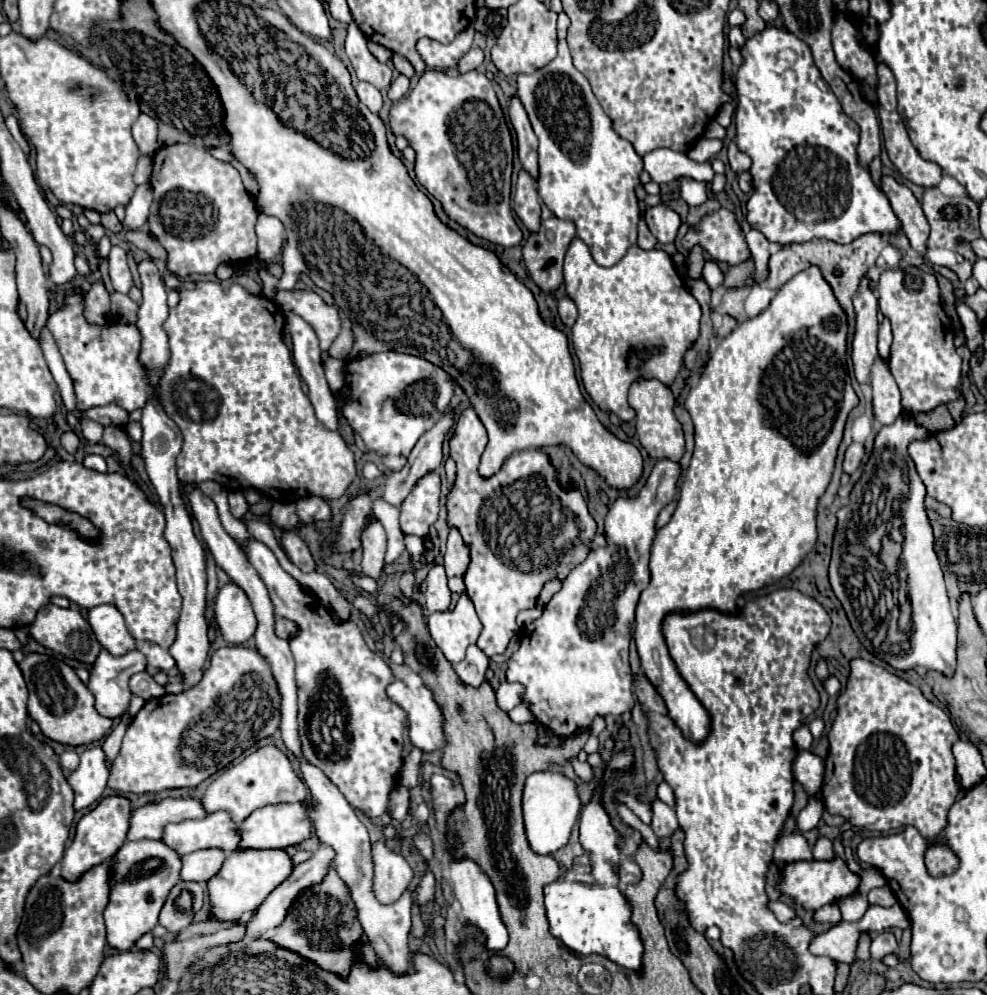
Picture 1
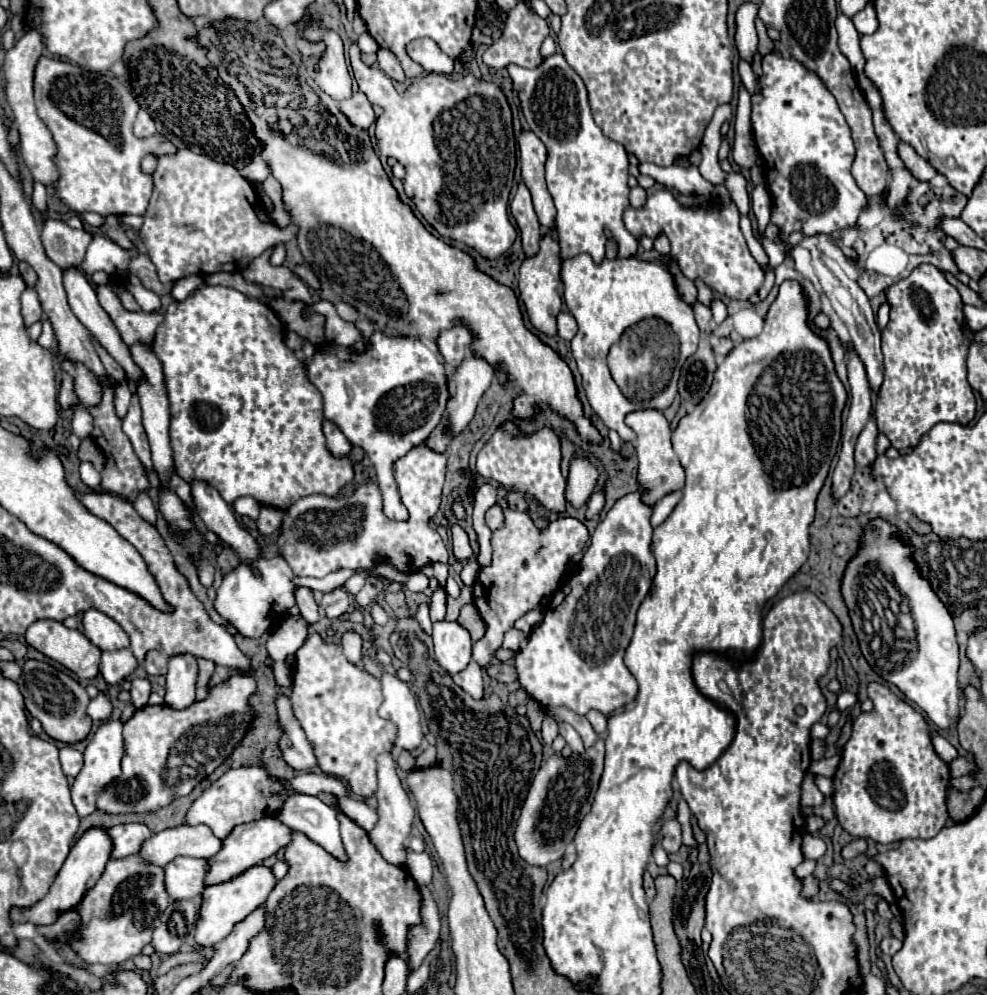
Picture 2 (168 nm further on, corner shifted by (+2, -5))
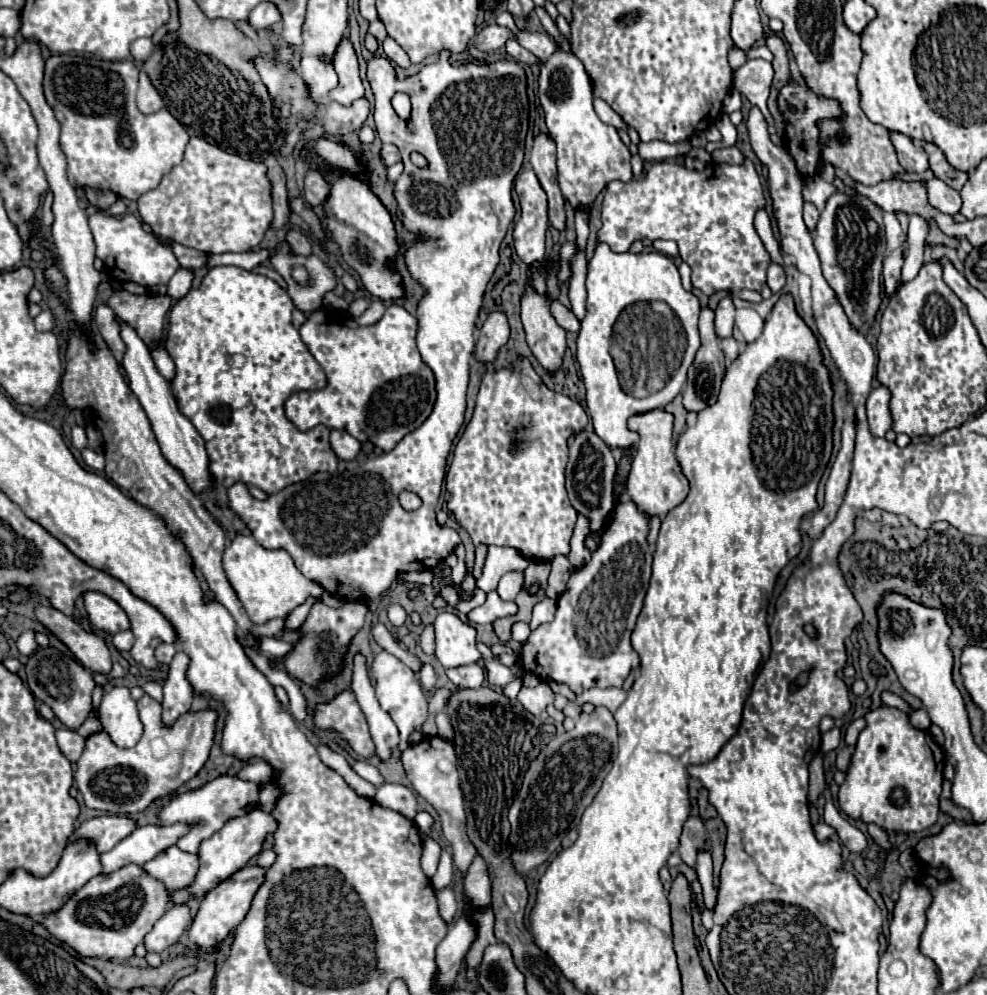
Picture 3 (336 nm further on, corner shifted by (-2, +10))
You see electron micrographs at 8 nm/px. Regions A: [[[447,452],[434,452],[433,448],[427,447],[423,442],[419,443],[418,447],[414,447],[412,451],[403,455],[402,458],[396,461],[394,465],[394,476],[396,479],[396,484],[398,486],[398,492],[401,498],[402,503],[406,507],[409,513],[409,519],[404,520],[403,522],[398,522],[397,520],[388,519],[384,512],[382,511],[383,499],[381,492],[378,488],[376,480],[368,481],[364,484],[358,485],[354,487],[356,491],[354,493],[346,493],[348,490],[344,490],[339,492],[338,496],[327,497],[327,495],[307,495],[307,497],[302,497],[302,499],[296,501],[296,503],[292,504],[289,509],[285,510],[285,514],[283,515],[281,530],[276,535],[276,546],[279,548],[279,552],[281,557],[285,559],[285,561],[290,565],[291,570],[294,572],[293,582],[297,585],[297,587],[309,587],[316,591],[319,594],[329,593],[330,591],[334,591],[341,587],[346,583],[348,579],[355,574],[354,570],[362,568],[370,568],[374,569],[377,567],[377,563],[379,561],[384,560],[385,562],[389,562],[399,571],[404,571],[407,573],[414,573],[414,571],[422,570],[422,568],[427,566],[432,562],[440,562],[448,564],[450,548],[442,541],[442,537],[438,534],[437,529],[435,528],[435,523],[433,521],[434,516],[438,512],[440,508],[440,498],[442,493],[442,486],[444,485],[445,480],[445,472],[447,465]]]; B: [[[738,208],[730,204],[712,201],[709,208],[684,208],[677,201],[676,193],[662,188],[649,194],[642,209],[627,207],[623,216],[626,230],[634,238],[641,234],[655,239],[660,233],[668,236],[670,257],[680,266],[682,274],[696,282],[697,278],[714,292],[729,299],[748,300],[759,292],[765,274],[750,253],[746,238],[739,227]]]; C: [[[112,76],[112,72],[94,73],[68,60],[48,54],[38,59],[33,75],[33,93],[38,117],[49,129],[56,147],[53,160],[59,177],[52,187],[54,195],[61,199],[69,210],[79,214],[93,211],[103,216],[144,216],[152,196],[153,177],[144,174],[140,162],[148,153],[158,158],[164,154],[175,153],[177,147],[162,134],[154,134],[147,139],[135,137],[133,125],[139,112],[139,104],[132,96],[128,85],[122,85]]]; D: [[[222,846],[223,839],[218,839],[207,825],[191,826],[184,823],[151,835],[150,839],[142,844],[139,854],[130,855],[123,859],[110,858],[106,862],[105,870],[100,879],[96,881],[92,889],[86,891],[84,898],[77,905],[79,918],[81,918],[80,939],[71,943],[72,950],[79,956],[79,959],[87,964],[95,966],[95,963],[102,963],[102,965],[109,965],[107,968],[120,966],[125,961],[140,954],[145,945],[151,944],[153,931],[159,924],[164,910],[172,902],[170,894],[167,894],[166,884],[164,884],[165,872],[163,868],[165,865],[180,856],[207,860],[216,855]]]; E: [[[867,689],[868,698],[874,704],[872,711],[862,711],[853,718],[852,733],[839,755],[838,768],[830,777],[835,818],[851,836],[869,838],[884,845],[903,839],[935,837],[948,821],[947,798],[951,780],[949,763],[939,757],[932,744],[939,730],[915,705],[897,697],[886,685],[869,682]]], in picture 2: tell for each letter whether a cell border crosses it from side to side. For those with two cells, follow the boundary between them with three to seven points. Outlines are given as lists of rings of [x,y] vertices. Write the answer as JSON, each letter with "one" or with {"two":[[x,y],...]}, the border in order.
{"A":{"two":[[353,570],[347,567],[339,567],[322,577],[295,576]]},"B":"one","C":"one","D":{"two":[[138,854],[148,862],[163,867]]},"E":"one"}

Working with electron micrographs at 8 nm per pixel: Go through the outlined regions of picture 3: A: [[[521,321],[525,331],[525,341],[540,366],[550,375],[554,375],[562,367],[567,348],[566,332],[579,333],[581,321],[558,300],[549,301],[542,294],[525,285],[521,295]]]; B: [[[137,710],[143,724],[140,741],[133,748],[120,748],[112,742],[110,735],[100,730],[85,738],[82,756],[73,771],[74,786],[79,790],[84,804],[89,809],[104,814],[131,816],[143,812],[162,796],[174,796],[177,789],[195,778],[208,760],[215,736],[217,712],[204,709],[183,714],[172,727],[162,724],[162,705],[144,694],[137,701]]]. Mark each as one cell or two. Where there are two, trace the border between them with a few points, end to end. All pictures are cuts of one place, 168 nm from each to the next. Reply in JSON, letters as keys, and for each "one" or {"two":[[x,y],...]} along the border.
{"A":{"two":[[550,301],[548,303],[549,313],[566,331]]},"B":"one"}

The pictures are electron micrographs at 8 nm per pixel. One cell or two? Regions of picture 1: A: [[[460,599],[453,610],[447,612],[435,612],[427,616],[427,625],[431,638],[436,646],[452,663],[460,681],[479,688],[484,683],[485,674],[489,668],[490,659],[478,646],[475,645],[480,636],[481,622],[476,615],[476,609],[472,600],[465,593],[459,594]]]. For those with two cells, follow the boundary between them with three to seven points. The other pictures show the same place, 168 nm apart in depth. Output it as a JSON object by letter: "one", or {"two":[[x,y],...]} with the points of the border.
{"A":{"two":[[474,645],[471,644],[465,650],[464,656],[453,665]]}}

